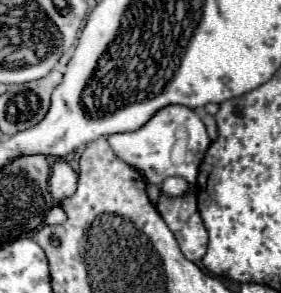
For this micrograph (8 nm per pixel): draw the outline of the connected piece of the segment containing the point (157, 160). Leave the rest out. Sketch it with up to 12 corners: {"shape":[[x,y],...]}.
{"shape":[[169,105],[111,135],[119,159],[161,185],[195,183],[211,145],[193,109]]}

